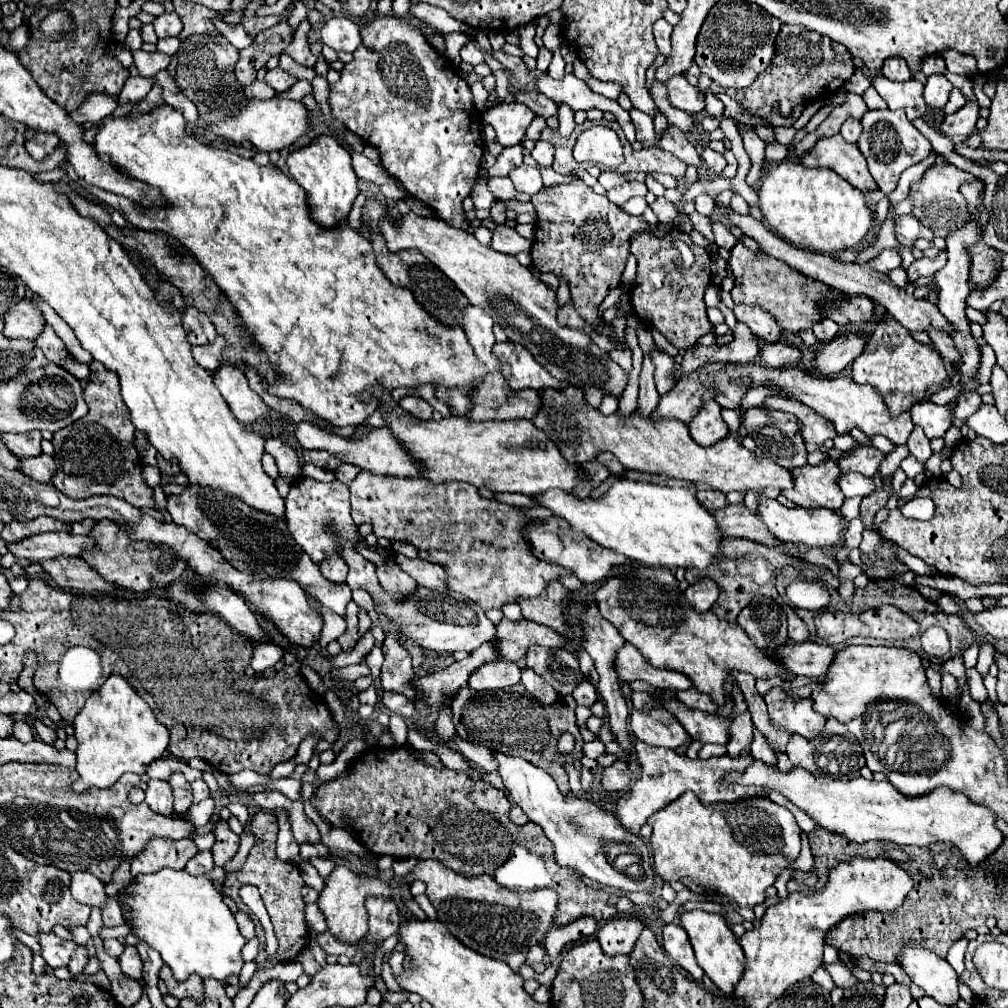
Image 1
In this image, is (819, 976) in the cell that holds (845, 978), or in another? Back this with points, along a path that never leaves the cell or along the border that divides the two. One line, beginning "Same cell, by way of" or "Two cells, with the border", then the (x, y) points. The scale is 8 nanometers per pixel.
Two cells, with the border (823, 966), (828, 970), (828, 973), (830, 973), (830, 975), (832, 976), (835, 986)

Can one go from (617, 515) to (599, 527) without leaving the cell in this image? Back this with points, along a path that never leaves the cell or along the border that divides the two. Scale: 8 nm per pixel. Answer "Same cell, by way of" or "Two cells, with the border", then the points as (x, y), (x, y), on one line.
Same cell, by way of (608, 520)

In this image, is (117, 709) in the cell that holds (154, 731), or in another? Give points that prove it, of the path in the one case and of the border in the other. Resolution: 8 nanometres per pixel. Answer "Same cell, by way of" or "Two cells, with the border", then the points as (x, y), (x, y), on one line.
Same cell, by way of (134, 719)

